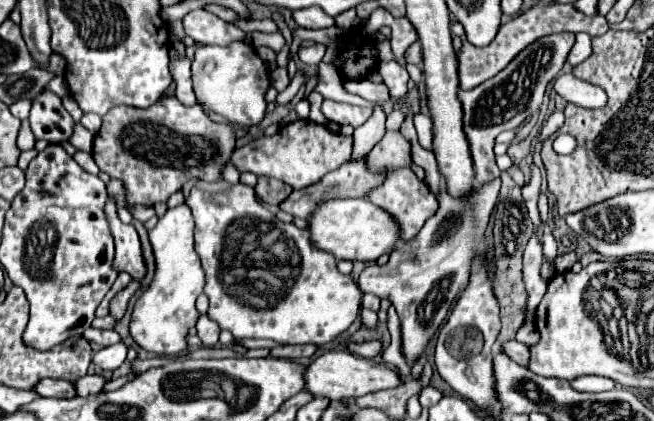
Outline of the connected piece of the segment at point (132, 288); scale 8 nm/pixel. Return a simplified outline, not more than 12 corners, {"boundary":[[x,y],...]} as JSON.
{"boundary":[[133,280],[111,300],[111,316],[121,320],[131,296],[139,290]]}

